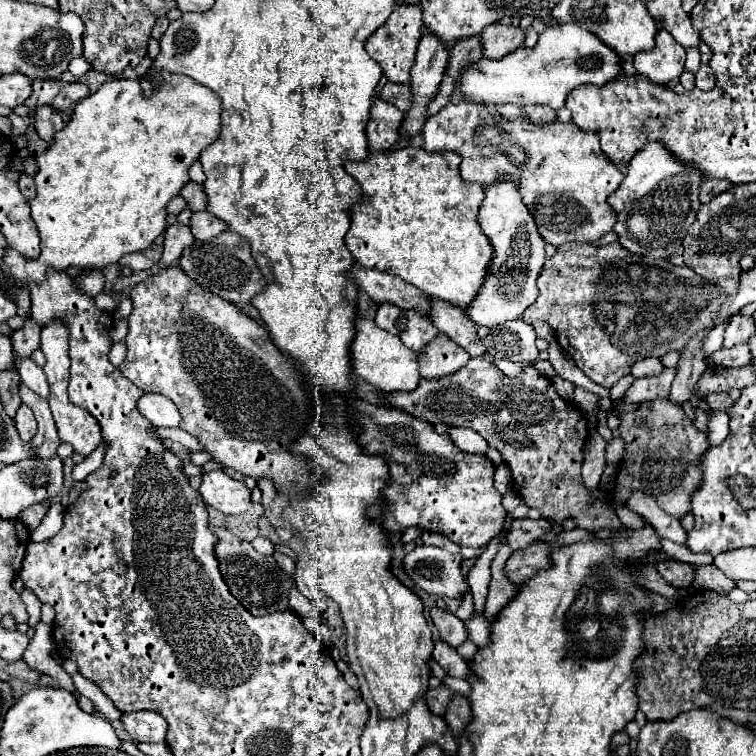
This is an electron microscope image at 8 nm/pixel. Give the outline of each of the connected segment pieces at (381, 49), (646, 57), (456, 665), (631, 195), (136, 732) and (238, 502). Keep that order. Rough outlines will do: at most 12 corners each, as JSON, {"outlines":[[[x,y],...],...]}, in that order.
{"outlines":[[[395,6],[365,50],[389,82],[409,82],[419,6]],[[667,30],[637,52],[633,66],[657,84],[685,70],[685,48]],[[437,640],[433,658],[447,676],[469,676],[469,664],[447,642]],[[643,146],[607,198],[631,254],[669,258],[703,174]],[[157,712],[123,714],[135,742],[165,742],[167,722]],[[223,470],[203,474],[199,494],[223,514],[243,514],[251,490]]]}

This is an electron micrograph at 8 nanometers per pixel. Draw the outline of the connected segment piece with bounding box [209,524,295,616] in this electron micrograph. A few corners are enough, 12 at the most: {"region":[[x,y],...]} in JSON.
{"region":[[221,526],[215,556],[231,594],[255,616],[289,610],[295,582]]}

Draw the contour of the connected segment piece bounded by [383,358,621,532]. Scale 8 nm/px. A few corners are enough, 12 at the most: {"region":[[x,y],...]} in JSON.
{"region":[[471,358],[385,404],[479,432],[541,518],[619,528],[581,480],[585,414]]}

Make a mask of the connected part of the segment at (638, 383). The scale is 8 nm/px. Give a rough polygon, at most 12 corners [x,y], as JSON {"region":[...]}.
{"region":[[675,368],[639,378],[623,402],[639,404],[669,394]]}

